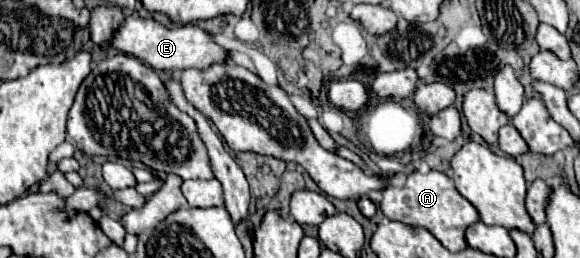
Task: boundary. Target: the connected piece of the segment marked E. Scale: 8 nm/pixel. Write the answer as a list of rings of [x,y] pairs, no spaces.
[[[127,16],[123,20],[123,24],[113,32],[109,46],[139,58],[141,62],[149,64],[155,70],[165,70],[165,72],[179,72],[185,68],[203,70],[215,62],[225,62],[227,58],[227,52],[219,44],[215,44],[209,38],[209,34],[199,26],[185,24],[185,26],[165,28],[153,18],[135,18],[135,16]]]

